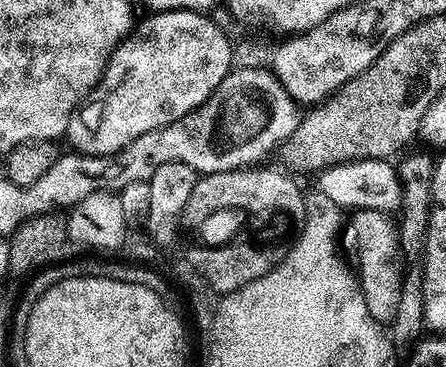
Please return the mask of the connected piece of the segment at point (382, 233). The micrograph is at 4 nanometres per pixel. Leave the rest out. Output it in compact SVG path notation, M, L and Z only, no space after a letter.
M357 210L350 215L345 234L346 230L347 242L359 261L357 281L365 296L365 308L369 308L380 324L390 324L395 319L397 300L401 300L401 284L405 273L396 223L381 211Z

